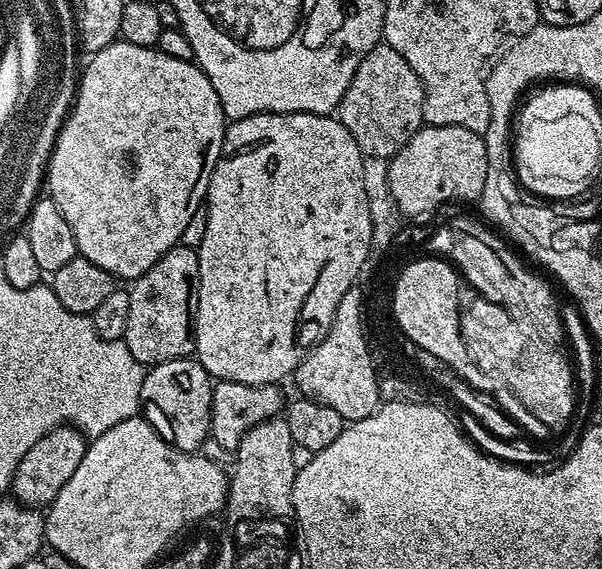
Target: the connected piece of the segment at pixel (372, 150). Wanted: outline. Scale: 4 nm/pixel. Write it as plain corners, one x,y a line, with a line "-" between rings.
380,43
372,47
372,51
364,55
360,67
356,67
356,75
352,75
352,83
348,83
348,91
344,91
336,116
340,124
348,127
348,135
356,139
356,147
360,147
363,157
376,156
389,159
402,150
404,143
408,143
408,139
412,139
412,135
416,135
418,129
423,128
425,94
426,88
422,86
416,71
408,67
404,55
400,55
400,51
396,51
390,45

